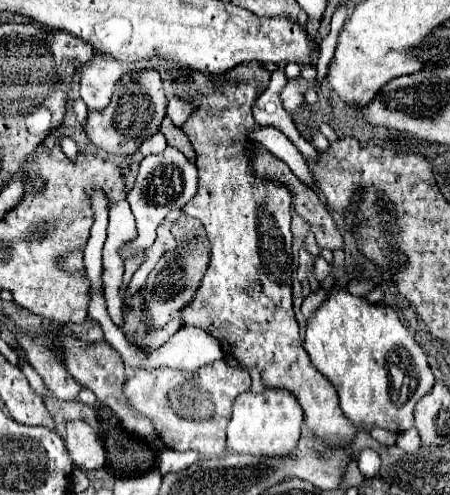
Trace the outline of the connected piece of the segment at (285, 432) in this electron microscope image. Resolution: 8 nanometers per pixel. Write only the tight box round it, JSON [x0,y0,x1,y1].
[228,388,302,456]

